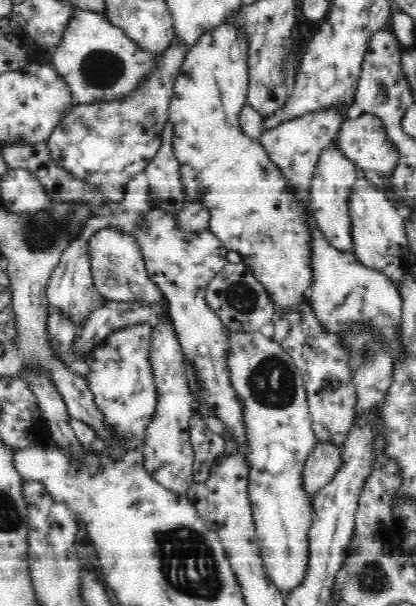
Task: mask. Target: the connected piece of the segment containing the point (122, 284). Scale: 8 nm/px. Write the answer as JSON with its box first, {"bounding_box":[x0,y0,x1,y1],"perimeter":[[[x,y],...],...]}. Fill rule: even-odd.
{"bounding_box":[87,227,164,305],"perimeter":[[[103,227],[89,236],[87,249],[95,288],[106,299],[119,302],[149,301],[162,305],[164,294],[149,278],[139,243],[134,235],[116,227]]]}

